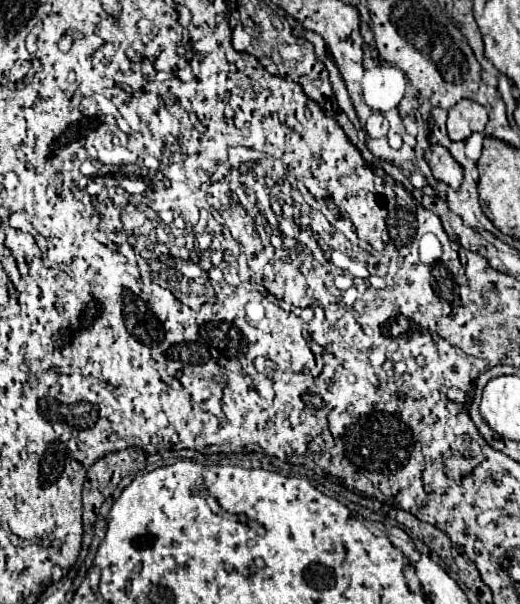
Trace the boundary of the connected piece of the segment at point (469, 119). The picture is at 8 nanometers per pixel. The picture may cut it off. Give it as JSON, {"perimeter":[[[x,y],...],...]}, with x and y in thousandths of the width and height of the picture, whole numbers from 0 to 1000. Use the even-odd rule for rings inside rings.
{"perimeter":[[[906,164],[879,167],[875,177],[863,180],[860,217],[867,233],[894,233],[906,220],[929,217],[937,204],[937,180]]]}

